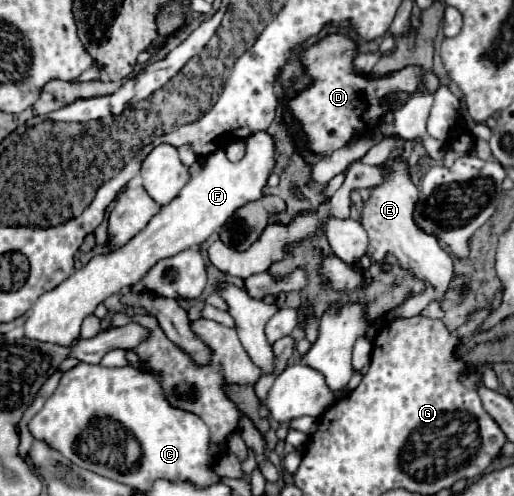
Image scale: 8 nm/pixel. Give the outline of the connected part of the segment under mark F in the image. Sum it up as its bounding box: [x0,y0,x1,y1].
[23,130,275,346]

